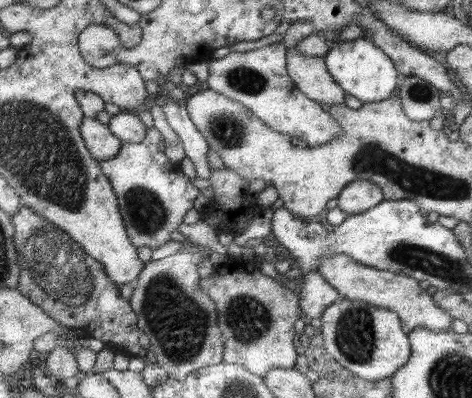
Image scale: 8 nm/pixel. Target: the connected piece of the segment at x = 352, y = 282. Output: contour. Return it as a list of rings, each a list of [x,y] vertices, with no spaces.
[[[334,253],[330,256],[323,256],[317,273],[325,278],[335,290],[338,291],[339,299],[345,301],[363,301],[387,311],[397,314],[402,328],[407,334],[418,327],[425,327],[435,333],[445,333],[451,330],[451,315],[446,311],[435,309],[435,303],[431,301],[429,293],[419,289],[414,278],[393,275],[386,270],[373,269],[371,266],[361,265],[353,261],[349,254]]]

